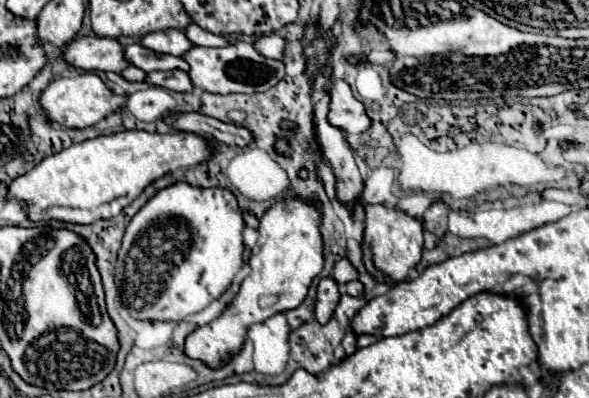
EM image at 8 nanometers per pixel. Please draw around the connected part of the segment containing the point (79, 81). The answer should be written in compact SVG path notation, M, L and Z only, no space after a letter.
M87 71L75 77L57 77L41 91L41 97L39 97L39 105L43 107L49 121L59 123L61 127L73 127L73 129L83 129L99 123L101 119L105 119L107 115L123 107L125 101L127 101L125 95L123 97L113 95L99 75L87 73Z

